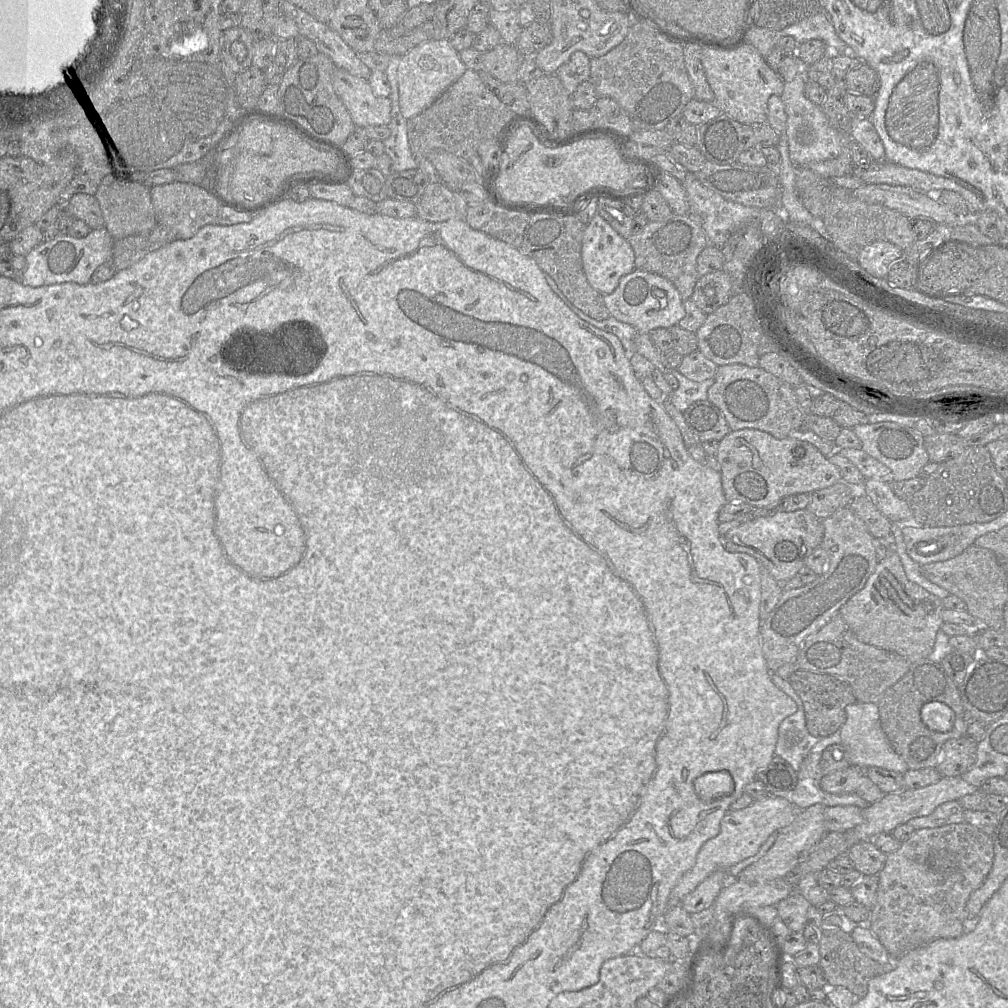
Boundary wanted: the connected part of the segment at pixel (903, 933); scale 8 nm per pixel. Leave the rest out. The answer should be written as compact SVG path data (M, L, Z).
M967 822L949 824L937 828L921 828L914 830L911 837L908 840L902 842L900 847L896 851L887 854L884 867L878 873L879 883L875 904L870 909L867 924L861 925L868 925L872 933L878 938L878 940L885 947L893 960L899 959L905 954L918 949L919 947L932 943L933 941L936 941L938 939L958 938L965 933L964 922L967 919L966 904L968 898L970 897L972 892L978 889L985 881L986 877L991 871L993 859L994 848L992 837L979 830L975 826L968 824Z

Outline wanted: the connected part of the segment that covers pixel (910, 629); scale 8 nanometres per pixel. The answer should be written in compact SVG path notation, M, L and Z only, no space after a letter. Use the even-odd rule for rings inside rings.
M894 551L879 561L864 588L841 607L839 615L860 641L915 663L932 652L937 632L944 623L943 610L941 599L907 578L901 560Z

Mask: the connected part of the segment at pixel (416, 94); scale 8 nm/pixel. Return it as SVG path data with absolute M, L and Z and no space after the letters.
M431 39L412 48L409 52L401 56L397 68L397 83L399 94L399 106L401 113L405 119L410 119L428 107L430 107L442 93L456 82L467 70L467 67L462 62L459 52L456 51L449 40Z

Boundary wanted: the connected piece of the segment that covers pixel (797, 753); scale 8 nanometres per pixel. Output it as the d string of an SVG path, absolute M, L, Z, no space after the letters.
M771 673L772 682L797 705L797 711L786 717L779 725L774 753L786 760L798 772L805 757L819 739L806 728L804 706L790 682Z

